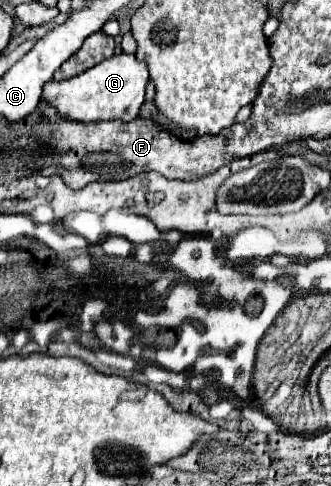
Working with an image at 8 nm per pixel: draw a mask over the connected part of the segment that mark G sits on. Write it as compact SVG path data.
M114 54L112 58L96 64L94 68L62 80L62 82L48 82L42 92L42 100L56 106L60 116L68 116L76 122L102 122L102 120L122 120L132 122L138 118L140 106L144 104L146 84L148 84L148 66L146 62L138 60L136 54Z

